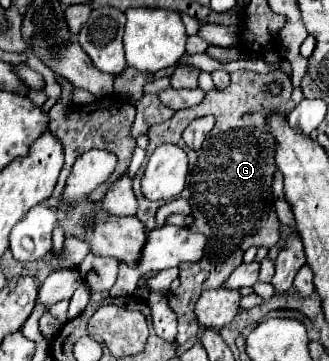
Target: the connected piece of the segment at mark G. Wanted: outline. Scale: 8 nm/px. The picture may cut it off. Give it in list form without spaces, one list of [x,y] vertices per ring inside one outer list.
[[[274,72],[272,78],[268,78],[268,82],[278,82],[282,86],[282,94],[280,96],[260,94],[260,88],[246,88],[246,90],[226,92],[226,94],[208,92],[200,104],[174,112],[170,120],[154,126],[148,132],[150,148],[146,150],[146,154],[150,156],[154,148],[166,142],[184,146],[182,130],[190,124],[190,120],[208,114],[216,118],[216,124],[210,130],[208,140],[200,150],[192,152],[190,148],[184,146],[190,168],[188,168],[186,188],[178,196],[188,200],[192,206],[194,222],[188,226],[188,230],[204,234],[208,250],[204,250],[202,260],[180,264],[180,286],[168,294],[170,308],[178,316],[178,336],[176,336],[178,344],[196,338],[200,332],[194,314],[194,304],[202,294],[202,290],[224,284],[226,278],[234,272],[234,268],[240,266],[242,254],[248,246],[272,248],[278,246],[282,238],[280,220],[276,216],[274,198],[272,198],[272,180],[274,180],[274,172],[278,170],[274,162],[276,142],[268,130],[266,120],[270,118],[270,114],[272,116],[280,114],[282,118],[286,118],[296,104],[290,98],[292,82],[286,72]]]

